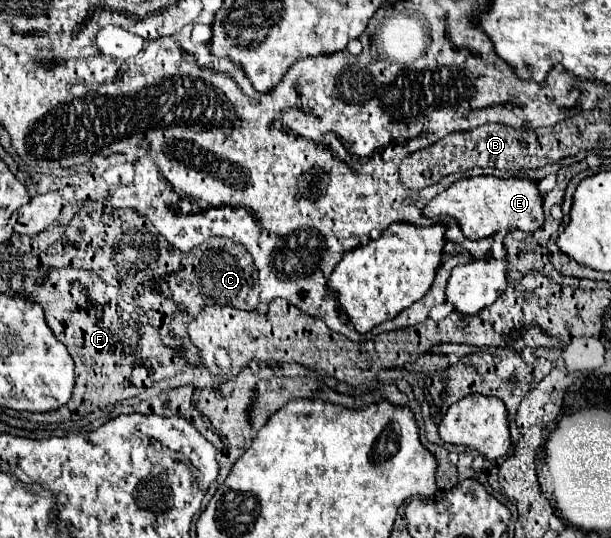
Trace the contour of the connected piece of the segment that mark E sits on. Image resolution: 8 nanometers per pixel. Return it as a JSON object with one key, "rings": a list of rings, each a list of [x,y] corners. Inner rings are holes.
{"rings":[[[469,177],[455,181],[449,189],[433,197],[423,207],[425,217],[439,217],[447,215],[453,217],[463,235],[467,239],[483,239],[491,237],[501,229],[521,229],[521,231],[535,231],[543,225],[543,199],[537,191],[535,181],[529,179],[499,179],[499,177]]]}

